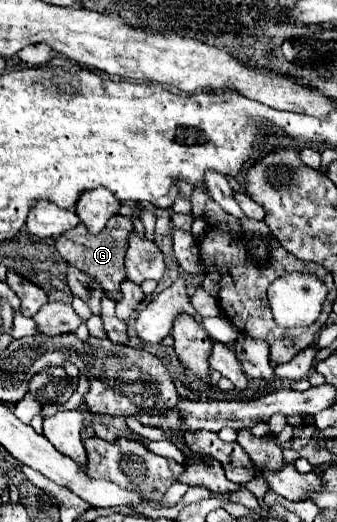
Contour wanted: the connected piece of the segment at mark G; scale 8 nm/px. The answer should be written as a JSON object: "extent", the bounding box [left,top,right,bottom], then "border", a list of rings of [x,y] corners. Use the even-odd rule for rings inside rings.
{"extent":[55,214,133,300],"border":[[[117,214],[117,216],[109,218],[107,226],[99,234],[91,234],[91,232],[87,232],[85,224],[77,224],[77,228],[71,228],[71,230],[63,232],[55,240],[55,248],[57,248],[57,252],[69,264],[73,264],[73,266],[81,268],[85,274],[93,276],[103,286],[103,290],[107,292],[107,296],[119,300],[121,298],[119,284],[125,280],[125,264],[123,264],[123,258],[125,258],[127,238],[129,238],[129,232],[131,230],[133,230],[131,218]]]}

